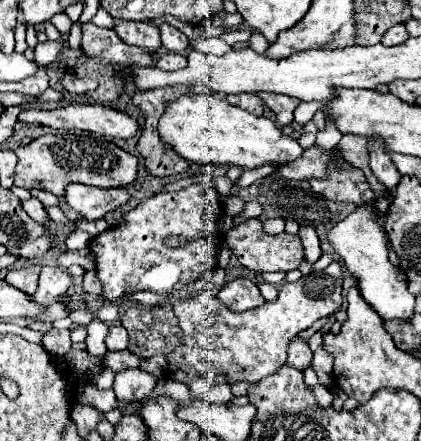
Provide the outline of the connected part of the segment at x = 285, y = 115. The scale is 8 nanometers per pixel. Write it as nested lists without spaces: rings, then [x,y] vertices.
[[[258,93],[258,95],[266,103],[266,107],[270,107],[276,113],[280,125],[290,125],[294,121],[294,109],[302,103],[296,97],[284,97],[278,93]]]

